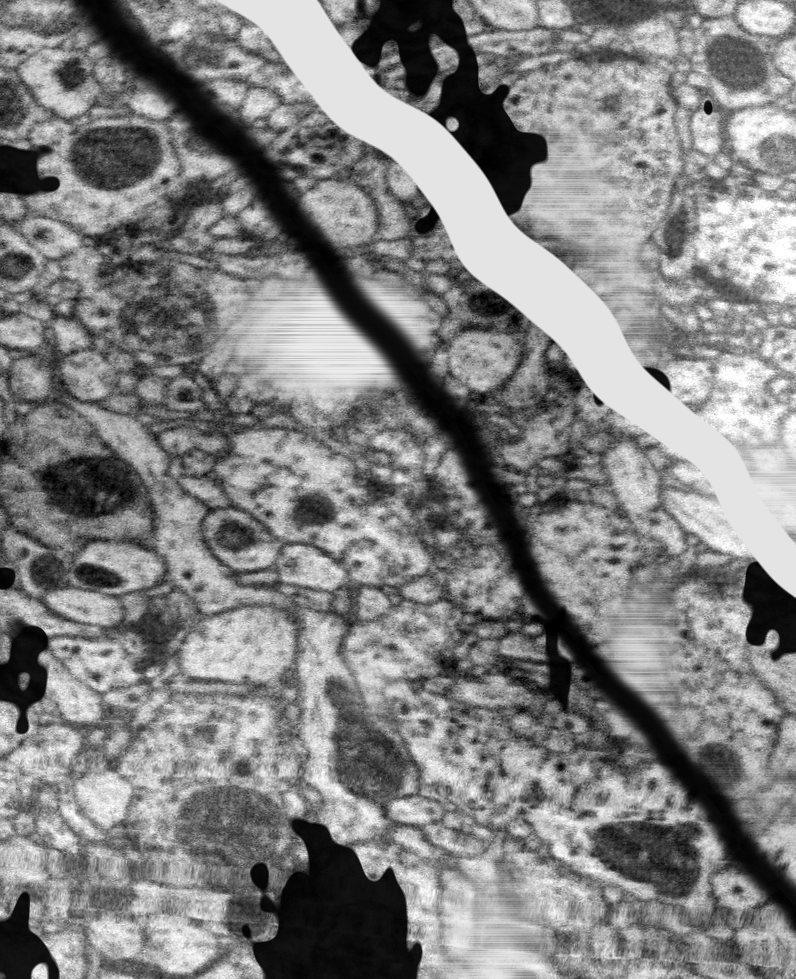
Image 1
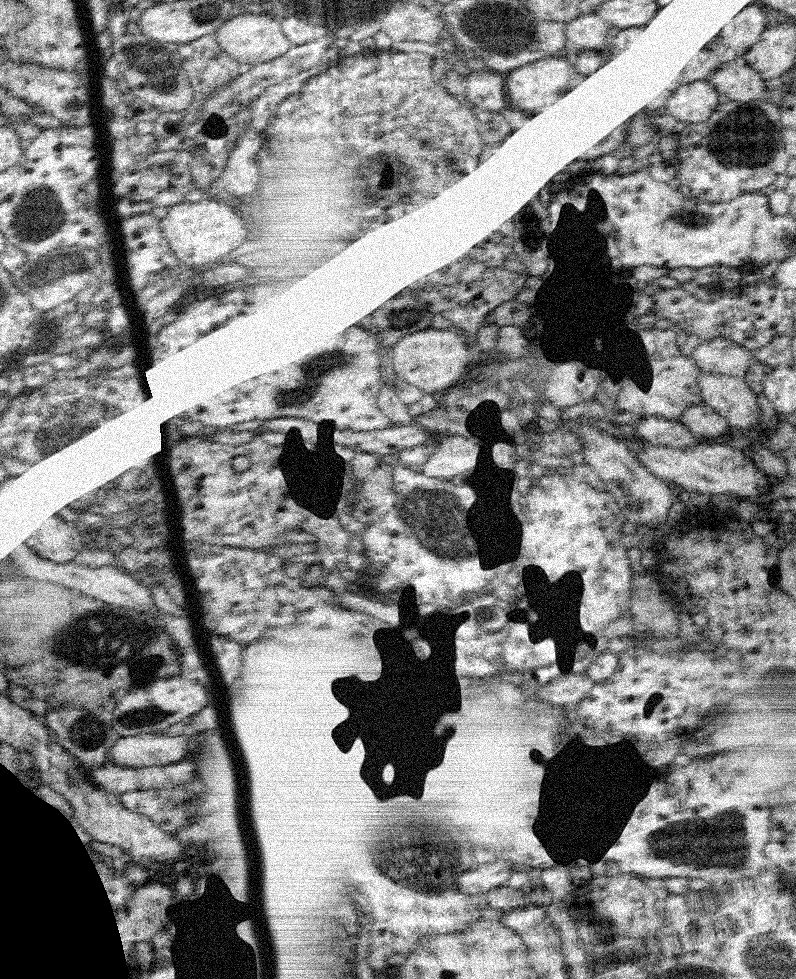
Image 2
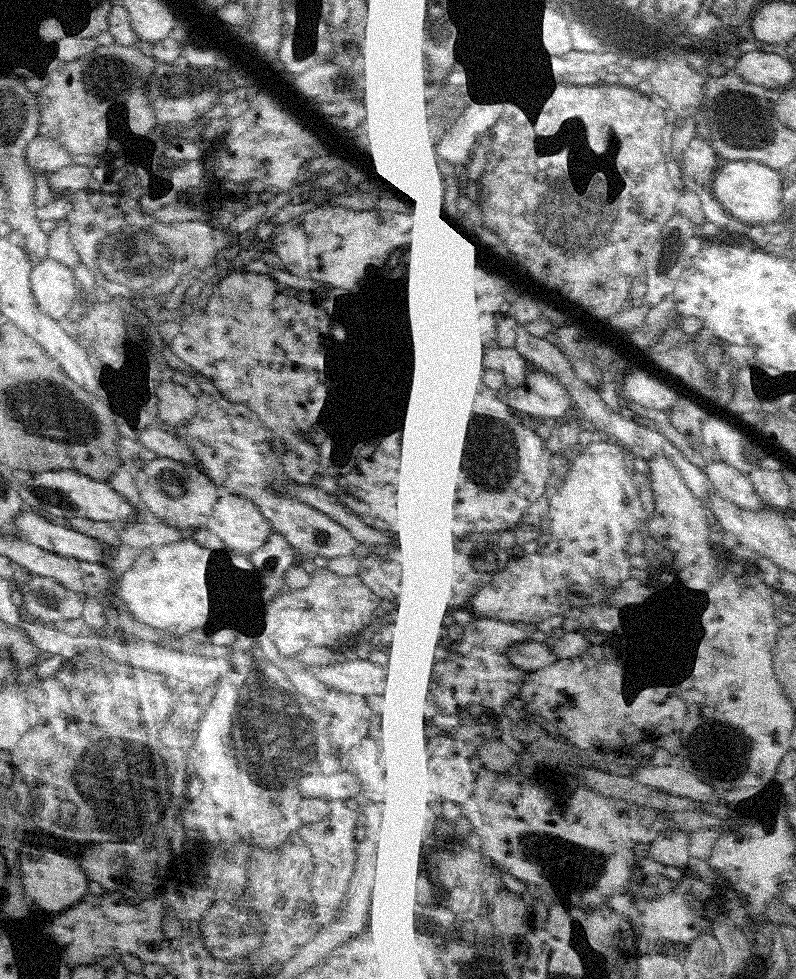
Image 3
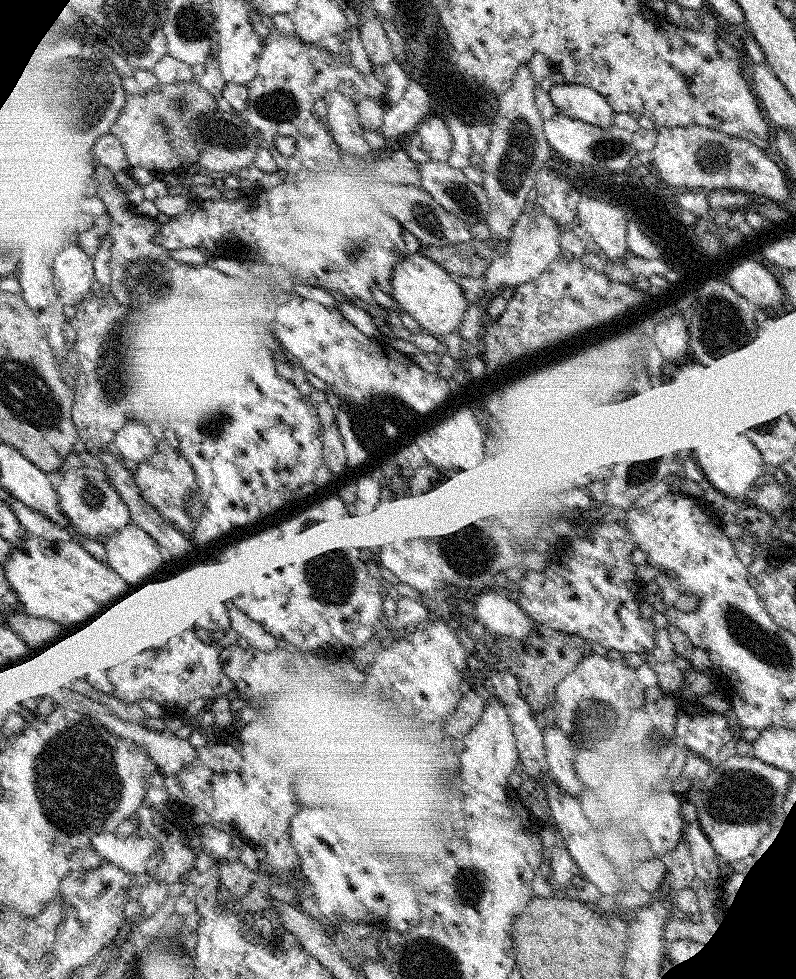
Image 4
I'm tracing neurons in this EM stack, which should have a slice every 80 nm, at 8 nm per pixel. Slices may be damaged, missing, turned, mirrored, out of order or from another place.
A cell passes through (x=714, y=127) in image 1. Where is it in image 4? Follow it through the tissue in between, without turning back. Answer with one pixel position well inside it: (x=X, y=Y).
(x=671, y=339)

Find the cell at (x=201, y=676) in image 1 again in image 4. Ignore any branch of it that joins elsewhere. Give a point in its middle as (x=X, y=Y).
(x=57, y=582)

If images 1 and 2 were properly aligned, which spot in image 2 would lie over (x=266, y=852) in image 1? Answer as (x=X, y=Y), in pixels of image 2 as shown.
(x=333, y=957)

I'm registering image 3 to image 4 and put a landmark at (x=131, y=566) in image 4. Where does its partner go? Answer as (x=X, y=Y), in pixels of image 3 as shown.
(x=239, y=531)

